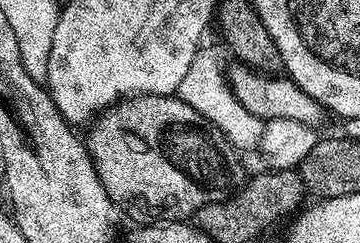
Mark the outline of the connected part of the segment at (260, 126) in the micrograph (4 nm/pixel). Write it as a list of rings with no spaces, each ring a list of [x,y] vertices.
[[[206,46],[196,52],[194,61],[191,62],[185,77],[179,83],[176,95],[202,114],[212,125],[218,126],[223,136],[237,148],[237,151],[255,151],[259,147],[264,129],[263,119],[246,110],[238,102],[236,95],[232,92],[226,68],[224,72],[224,60],[216,49]]]

